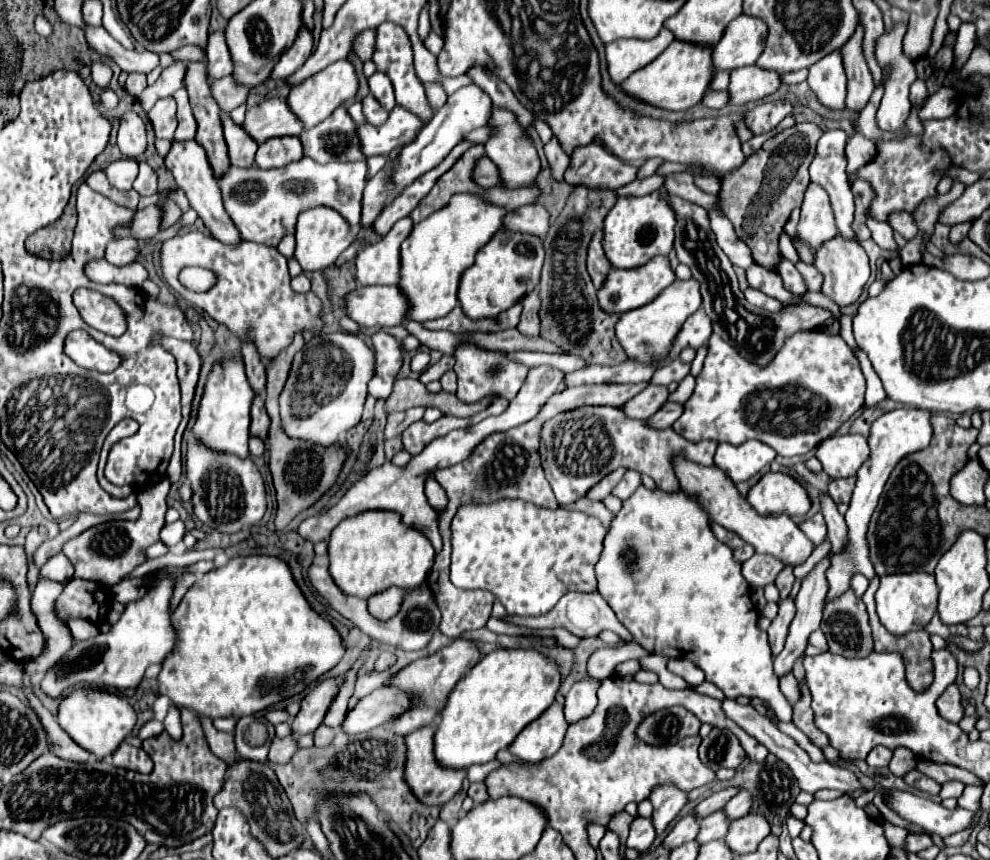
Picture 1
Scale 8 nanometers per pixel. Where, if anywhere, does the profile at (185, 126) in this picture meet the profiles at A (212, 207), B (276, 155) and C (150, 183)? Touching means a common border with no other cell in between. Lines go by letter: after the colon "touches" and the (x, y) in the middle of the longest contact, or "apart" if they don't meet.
A: touches (184, 140)
B: apart
C: apart

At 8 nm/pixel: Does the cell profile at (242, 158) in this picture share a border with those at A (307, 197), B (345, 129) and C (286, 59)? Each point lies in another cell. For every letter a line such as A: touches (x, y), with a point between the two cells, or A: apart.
A: touches (241, 167)
B: apart
C: apart

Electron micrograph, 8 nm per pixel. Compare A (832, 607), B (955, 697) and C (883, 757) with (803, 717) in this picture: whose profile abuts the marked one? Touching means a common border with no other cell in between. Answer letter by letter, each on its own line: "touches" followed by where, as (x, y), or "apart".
A: apart
B: apart
C: apart

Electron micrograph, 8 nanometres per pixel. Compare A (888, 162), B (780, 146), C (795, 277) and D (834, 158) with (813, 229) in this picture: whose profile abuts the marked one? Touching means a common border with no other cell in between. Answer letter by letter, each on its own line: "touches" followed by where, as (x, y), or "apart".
A: apart
B: touches (803, 194)
C: apart
D: touches (830, 202)

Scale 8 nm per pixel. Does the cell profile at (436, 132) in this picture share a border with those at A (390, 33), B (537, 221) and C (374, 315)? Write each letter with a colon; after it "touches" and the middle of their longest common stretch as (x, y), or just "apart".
A: touches (437, 109)
B: apart
C: apart

